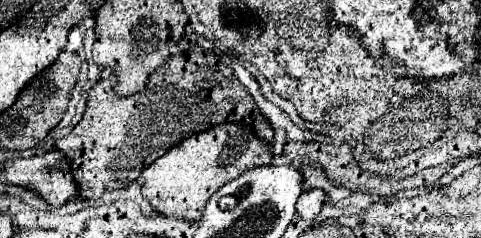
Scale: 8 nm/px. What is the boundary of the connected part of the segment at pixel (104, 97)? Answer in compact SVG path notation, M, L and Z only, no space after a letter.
M194 47L194 49L190 49L190 51L184 53L184 55L172 55L172 59L170 59L164 67L160 67L160 71L156 71L156 75L152 77L152 83L148 83L148 91L142 91L140 95L132 95L132 97L124 97L124 99L120 99L116 93L112 93L112 87L114 87L114 85L116 85L116 79L112 79L112 75L100 79L100 81L98 81L98 83L88 91L86 111L84 111L80 123L70 131L70 135L66 135L66 137L62 137L62 139L58 139L58 141L54 143L54 147L56 147L58 151L62 151L62 153L70 159L70 167L72 167L72 175L74 175L74 183L76 183L76 187L78 187L76 199L98 199L98 197L102 197L104 191L114 191L114 189L128 187L130 183L134 183L134 181L140 177L142 169L146 169L150 163L154 163L158 157L162 157L168 149L172 149L172 147L178 145L180 141L188 139L190 135L196 135L196 133L208 131L208 129L212 129L212 127L216 127L216 125L220 125L220 123L246 123L246 125L252 125L252 127L254 127L254 133L274 149L274 131L272 131L270 127L260 127L260 125L258 125L260 117L256 117L256 121L252 121L252 123L248 121L248 119L252 117L252 113L256 111L256 103L252 101L248 89L246 89L246 87L236 79L232 67L224 65L224 63L220 61L218 55L214 55L214 53L210 53L210 51L204 51L202 47Z

